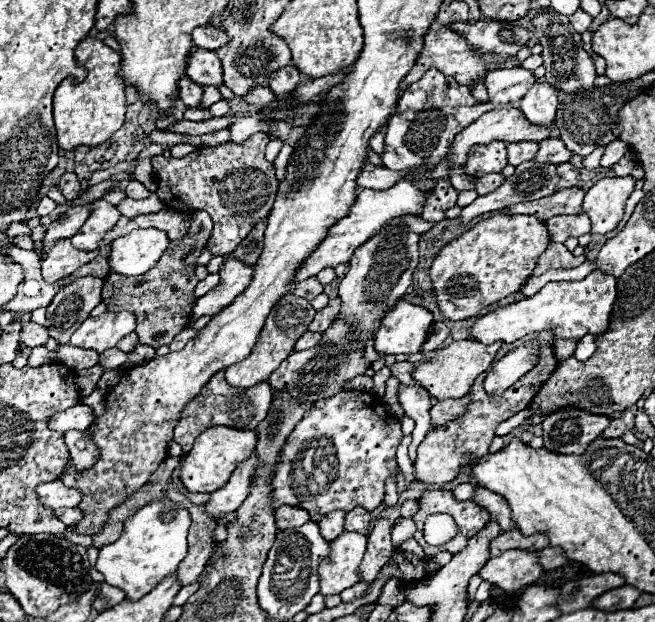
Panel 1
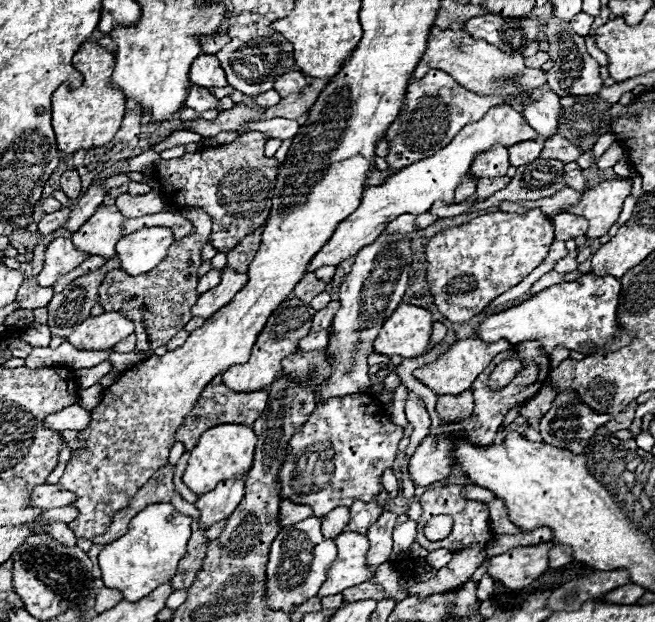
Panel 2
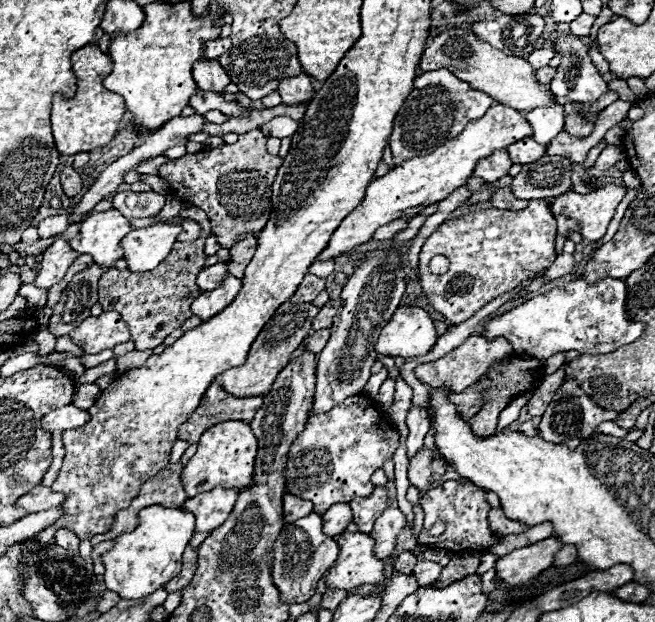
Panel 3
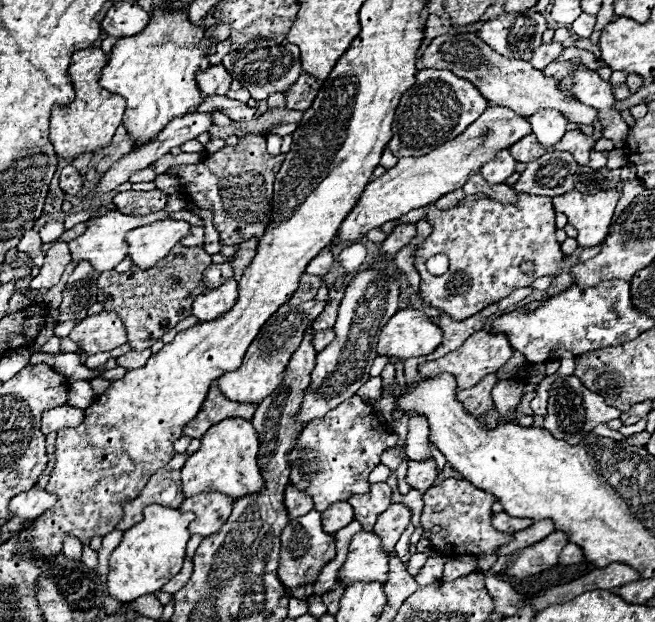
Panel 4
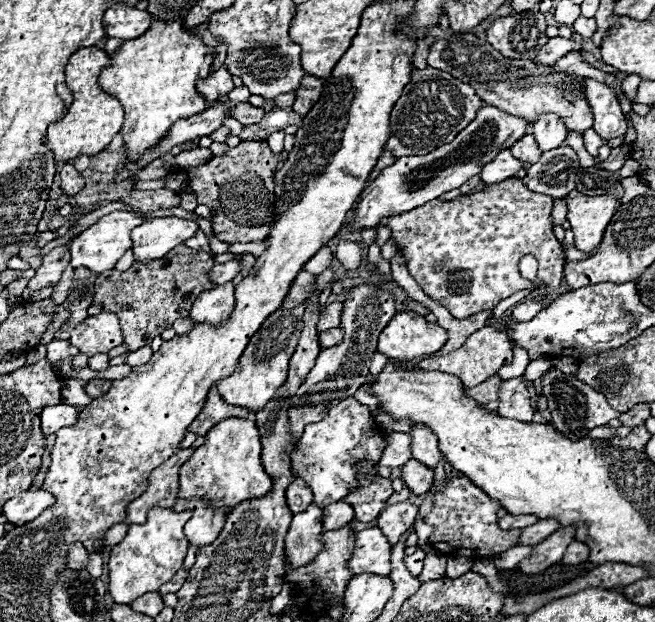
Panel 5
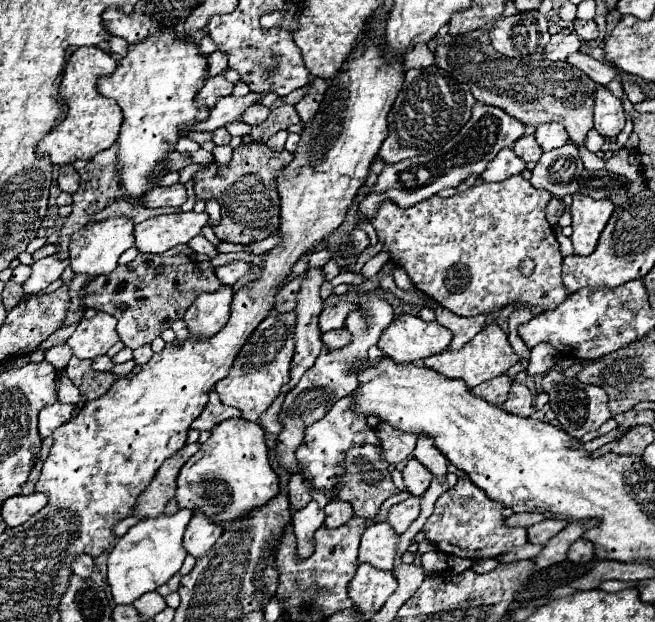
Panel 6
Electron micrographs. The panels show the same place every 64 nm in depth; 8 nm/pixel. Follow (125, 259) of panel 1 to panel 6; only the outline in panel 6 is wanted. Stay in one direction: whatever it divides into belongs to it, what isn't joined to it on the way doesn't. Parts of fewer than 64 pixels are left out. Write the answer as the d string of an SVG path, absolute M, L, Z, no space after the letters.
M206 212L162 214L136 224L136 248L144 254L162 254L178 244L188 244L210 222Z

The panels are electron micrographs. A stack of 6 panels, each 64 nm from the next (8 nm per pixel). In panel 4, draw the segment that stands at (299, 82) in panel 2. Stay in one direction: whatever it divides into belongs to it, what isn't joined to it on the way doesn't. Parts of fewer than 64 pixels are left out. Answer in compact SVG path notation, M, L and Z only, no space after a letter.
M302 74L296 80L296 86L292 86L292 90L284 92L284 94L288 94L288 108L300 110L300 112L308 110L308 106L312 106L312 102L314 102L318 90L320 90L320 86L318 86L316 78Z

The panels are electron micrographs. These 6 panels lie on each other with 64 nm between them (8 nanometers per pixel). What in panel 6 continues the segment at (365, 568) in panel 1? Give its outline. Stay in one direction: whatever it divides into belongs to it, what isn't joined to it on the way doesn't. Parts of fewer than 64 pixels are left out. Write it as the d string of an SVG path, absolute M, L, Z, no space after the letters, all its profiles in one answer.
M412 496L412 498L408 498L408 500L404 500L404 502L396 504L396 506L392 506L390 512L388 512L386 522L398 534L402 534L420 516L420 500L422 500L422 496Z

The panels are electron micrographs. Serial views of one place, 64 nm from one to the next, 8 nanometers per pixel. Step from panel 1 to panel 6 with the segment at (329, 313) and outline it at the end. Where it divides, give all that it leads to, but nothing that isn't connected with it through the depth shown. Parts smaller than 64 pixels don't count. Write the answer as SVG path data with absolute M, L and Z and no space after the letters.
M340 302L340 304L324 308L320 314L320 330L328 332L328 330L344 328L348 314L354 310L356 310L356 304L350 304L350 302Z

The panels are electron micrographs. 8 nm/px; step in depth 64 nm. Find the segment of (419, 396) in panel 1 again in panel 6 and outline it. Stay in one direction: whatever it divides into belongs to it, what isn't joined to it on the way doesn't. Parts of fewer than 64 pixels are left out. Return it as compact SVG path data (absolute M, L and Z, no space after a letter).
M418 436L418 444L414 448L414 458L420 460L434 478L446 478L446 464L448 460L442 456L442 452L432 444L432 438Z

